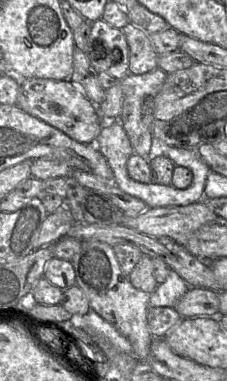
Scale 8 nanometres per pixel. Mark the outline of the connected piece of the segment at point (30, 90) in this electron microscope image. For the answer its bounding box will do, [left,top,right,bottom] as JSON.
[17,76,103,145]

